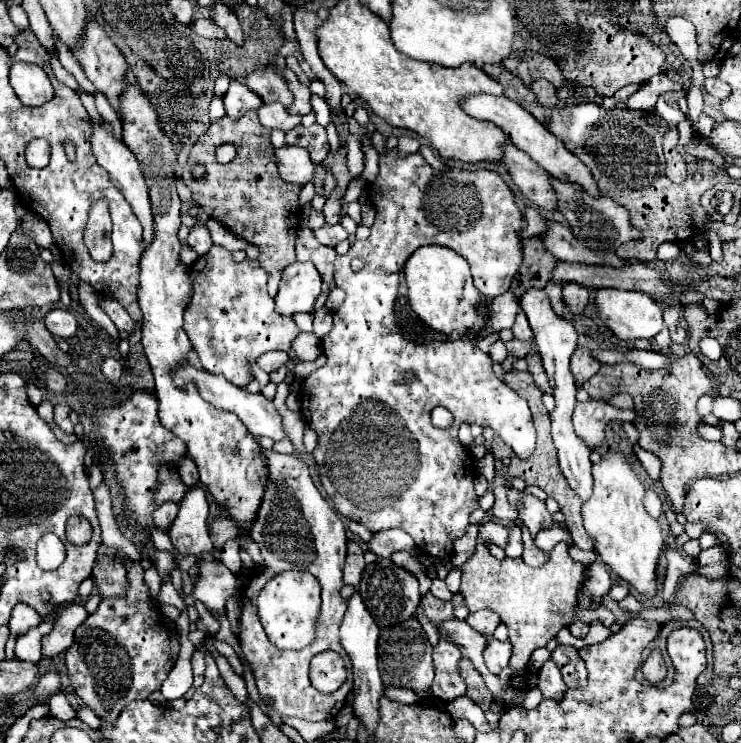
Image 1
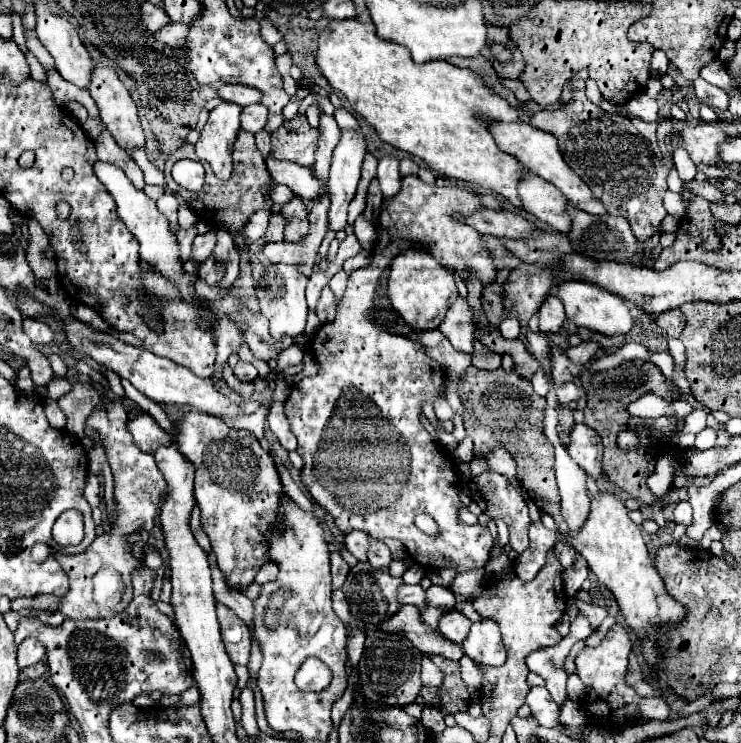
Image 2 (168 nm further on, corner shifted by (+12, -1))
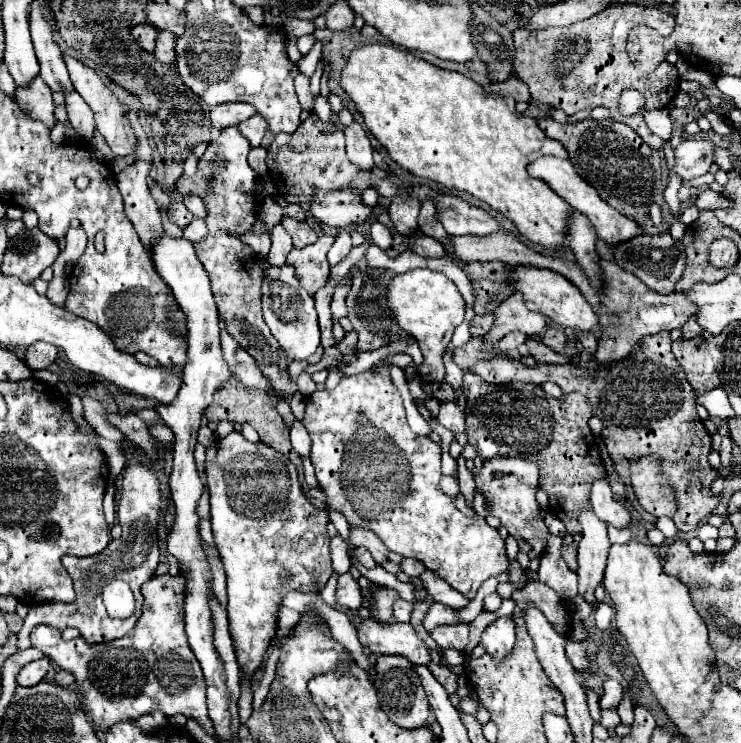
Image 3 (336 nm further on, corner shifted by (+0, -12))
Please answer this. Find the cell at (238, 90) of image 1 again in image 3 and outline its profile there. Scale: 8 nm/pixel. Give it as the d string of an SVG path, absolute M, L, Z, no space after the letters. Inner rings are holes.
M230 126L224 128L214 142L208 144L204 156L200 158L198 170L208 180L208 194L202 198L208 212L208 216L204 218L204 222L208 224L208 234L194 244L194 250L210 276L212 294L218 304L218 316L226 324L226 332L256 360L262 376L268 380L268 392L276 396L276 400L290 400L298 392L298 388L290 374L286 370L280 370L278 366L282 348L270 334L270 328L264 324L260 310L260 286L264 280L264 268L268 268L268 264L238 238L256 222L256 172L248 164L248 152L248 140L240 136L236 126Z

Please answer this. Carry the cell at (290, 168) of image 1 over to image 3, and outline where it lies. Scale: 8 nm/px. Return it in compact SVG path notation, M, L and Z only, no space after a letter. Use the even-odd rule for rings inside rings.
M350 190L340 192L316 192L310 212L316 220L334 226L334 228L350 228L360 226L370 220L372 208L364 204L362 196Z

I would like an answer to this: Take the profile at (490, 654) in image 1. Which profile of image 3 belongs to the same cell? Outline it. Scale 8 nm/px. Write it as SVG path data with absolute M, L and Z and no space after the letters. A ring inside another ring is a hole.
M504 616L504 618L496 618L484 632L482 632L482 644L486 648L488 654L498 656L496 660L502 660L502 656L506 656L516 640L516 632L514 632L514 620L512 616Z

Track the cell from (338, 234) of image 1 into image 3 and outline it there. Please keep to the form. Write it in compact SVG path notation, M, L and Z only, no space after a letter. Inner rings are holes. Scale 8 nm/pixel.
M284 218L280 224L292 236L292 242L296 248L304 248L318 240L318 234L306 222L298 222L294 218Z

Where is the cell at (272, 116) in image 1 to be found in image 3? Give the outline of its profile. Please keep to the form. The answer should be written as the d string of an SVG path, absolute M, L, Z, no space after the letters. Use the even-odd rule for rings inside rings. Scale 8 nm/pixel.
M254 114L254 116L250 116L248 120L240 122L236 128L238 128L240 134L256 148L256 146L260 146L260 140L264 138L268 124L266 124L266 120L264 120L262 116L256 116L256 114Z

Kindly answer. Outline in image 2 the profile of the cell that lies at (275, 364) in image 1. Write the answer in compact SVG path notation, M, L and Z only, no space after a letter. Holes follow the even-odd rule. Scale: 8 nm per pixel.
M238 361L238 365L234 367L234 373L240 381L252 381L258 377L258 371L252 363L246 363L246 361Z

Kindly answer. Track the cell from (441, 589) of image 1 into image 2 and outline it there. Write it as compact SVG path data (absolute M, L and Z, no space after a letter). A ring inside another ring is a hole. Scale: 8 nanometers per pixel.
M402 585L400 587L400 603L402 605L416 605L418 609L426 607L426 591L424 587L418 585Z

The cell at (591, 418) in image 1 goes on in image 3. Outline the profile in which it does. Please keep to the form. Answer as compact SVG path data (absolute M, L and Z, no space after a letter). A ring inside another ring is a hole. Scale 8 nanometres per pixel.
M598 480L592 486L592 498L590 498L590 502L592 502L592 508L594 508L596 516L602 522L612 524L618 530L622 530L622 528L626 528L632 522L632 518L630 518L630 512L622 504L618 504L612 496L614 494L612 494L610 486L606 484L606 480Z

